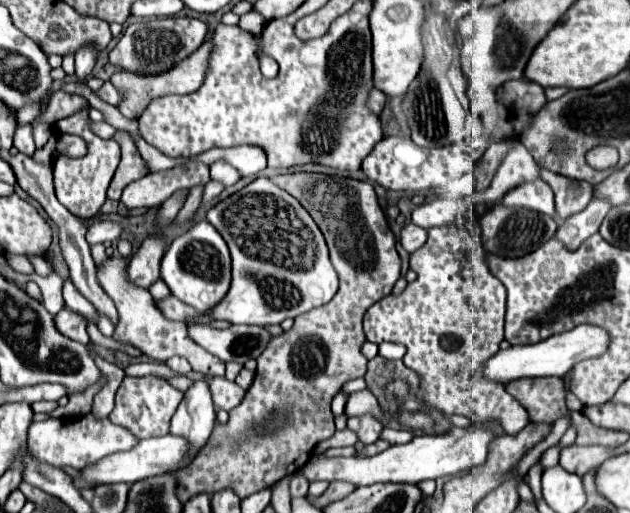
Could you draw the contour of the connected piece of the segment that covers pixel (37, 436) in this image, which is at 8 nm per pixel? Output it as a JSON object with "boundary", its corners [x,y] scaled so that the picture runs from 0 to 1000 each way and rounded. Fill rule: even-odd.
{"boundary":[[[144,807],[138,811],[125,811],[125,815],[78,815],[71,823],[52,823],[46,834],[46,877],[49,885],[65,897],[65,901],[78,901],[87,912],[97,908],[113,908],[119,916],[135,912],[138,904],[151,904],[154,897],[160,897],[170,885],[189,881],[189,877],[205,877],[217,865],[217,854],[186,830],[176,827],[170,815],[167,819],[151,819]]]}

